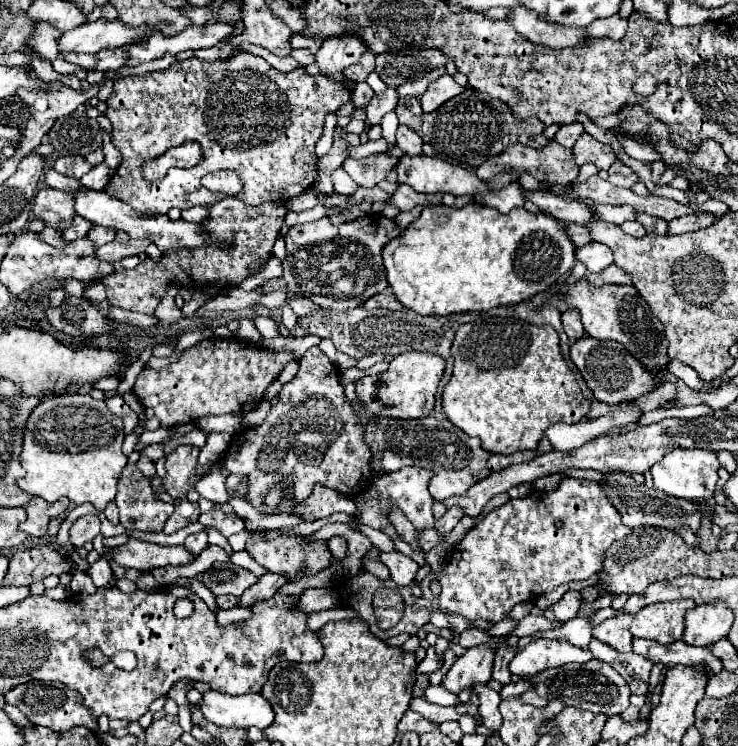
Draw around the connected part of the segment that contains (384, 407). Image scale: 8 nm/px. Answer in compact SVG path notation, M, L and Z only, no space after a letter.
M404 352L390 362L390 368L380 376L364 376L356 382L356 394L376 416L416 420L430 416L438 382L444 374L444 358L432 352Z

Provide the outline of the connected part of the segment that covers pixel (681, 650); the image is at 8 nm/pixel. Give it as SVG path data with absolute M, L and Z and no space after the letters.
M634 638L632 642L632 650L656 664L664 664L664 666L676 666L676 664L710 664L712 668L716 666L716 672L722 670L722 662L718 658L714 658L714 654L708 648L698 648L698 646L688 646L682 640L676 640L668 646L660 646L658 642L648 642L642 638Z

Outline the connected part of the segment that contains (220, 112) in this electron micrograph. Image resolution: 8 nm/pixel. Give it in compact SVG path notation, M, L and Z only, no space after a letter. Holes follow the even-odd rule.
M238 54L234 58L216 62L188 58L174 62L162 72L120 78L114 82L112 96L106 100L106 116L112 122L114 134L112 142L122 154L122 164L108 184L108 194L118 196L134 210L144 214L164 214L174 204L180 204L180 210L192 206L210 208L214 202L226 198L226 195L204 188L201 178L204 174L230 168L244 182L244 190L237 195L238 200L244 204L260 206L264 202L286 202L314 186L318 176L318 156L314 154L314 146L322 138L324 116L328 112L336 112L344 102L348 102L348 98L350 90L330 82L326 76L310 76L304 68L282 74L266 60L252 54ZM180 142L198 142L204 152L204 162L198 162L192 168L171 168L159 182L144 180L142 164L146 162L146 154L164 154L172 146L180 146Z

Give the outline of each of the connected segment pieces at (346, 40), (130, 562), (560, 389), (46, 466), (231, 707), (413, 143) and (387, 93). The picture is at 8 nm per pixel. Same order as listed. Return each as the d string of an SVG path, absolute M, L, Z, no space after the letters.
M342 34L326 38L316 54L316 62L322 74L336 74L360 60L368 50L366 42L358 34Z
M130 538L128 544L114 550L112 558L124 568L136 568L140 572L150 572L154 568L170 566L170 564L190 564L194 562L194 554L178 544L178 546L160 546Z
M492 318L460 326L452 344L454 374L444 388L442 408L450 422L468 436L478 436L484 450L492 454L514 454L518 450L536 450L546 428L556 422L576 424L588 410L590 402L580 394L574 372L560 352L560 340L552 326L530 326L522 320Z
M88 394L50 396L30 414L22 450L26 476L18 486L46 502L66 496L76 506L90 502L102 512L114 500L118 480L128 462L122 452L124 436L122 420L108 410L104 400L94 400Z
M210 690L200 700L200 710L206 720L224 728L268 728L274 722L274 710L262 694L228 696Z
M398 126L396 130L396 144L408 154L408 156L414 156L414 154L420 154L422 152L422 138L410 130L408 126Z
M388 86L382 94L376 94L376 96L370 100L370 104L366 106L366 114L368 114L368 120L366 120L366 122L368 122L370 126L380 124L382 116L384 116L386 112L394 110L396 104L398 104L398 92L396 92L396 88Z

